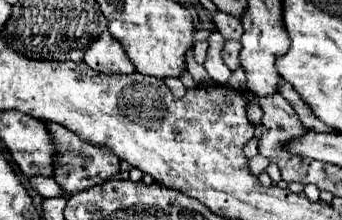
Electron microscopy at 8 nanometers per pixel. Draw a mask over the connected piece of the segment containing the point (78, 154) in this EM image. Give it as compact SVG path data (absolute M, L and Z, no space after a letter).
M48 125L50 133L54 135L54 139L58 141L58 155L56 155L56 181L58 185L64 189L64 193L72 195L78 193L82 189L94 187L98 183L104 183L108 179L112 179L114 175L118 175L120 171L120 159L116 155L112 155L106 147L94 147L94 145L86 145L84 141L80 141L74 133L70 133L68 129L60 127L60 125Z

